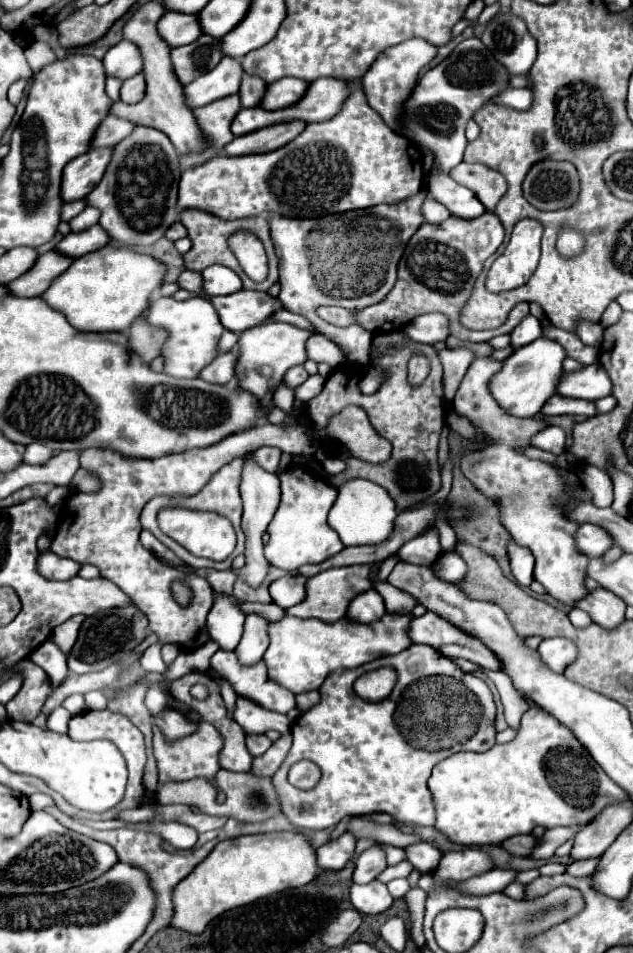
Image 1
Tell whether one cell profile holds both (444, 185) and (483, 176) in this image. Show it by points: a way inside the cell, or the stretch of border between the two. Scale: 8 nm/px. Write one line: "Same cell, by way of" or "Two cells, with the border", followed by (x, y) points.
Two cells, with the border (450, 172), (450, 176), (459, 185), (465, 186), (475, 193), (477, 199), (486, 207), (486, 212)

